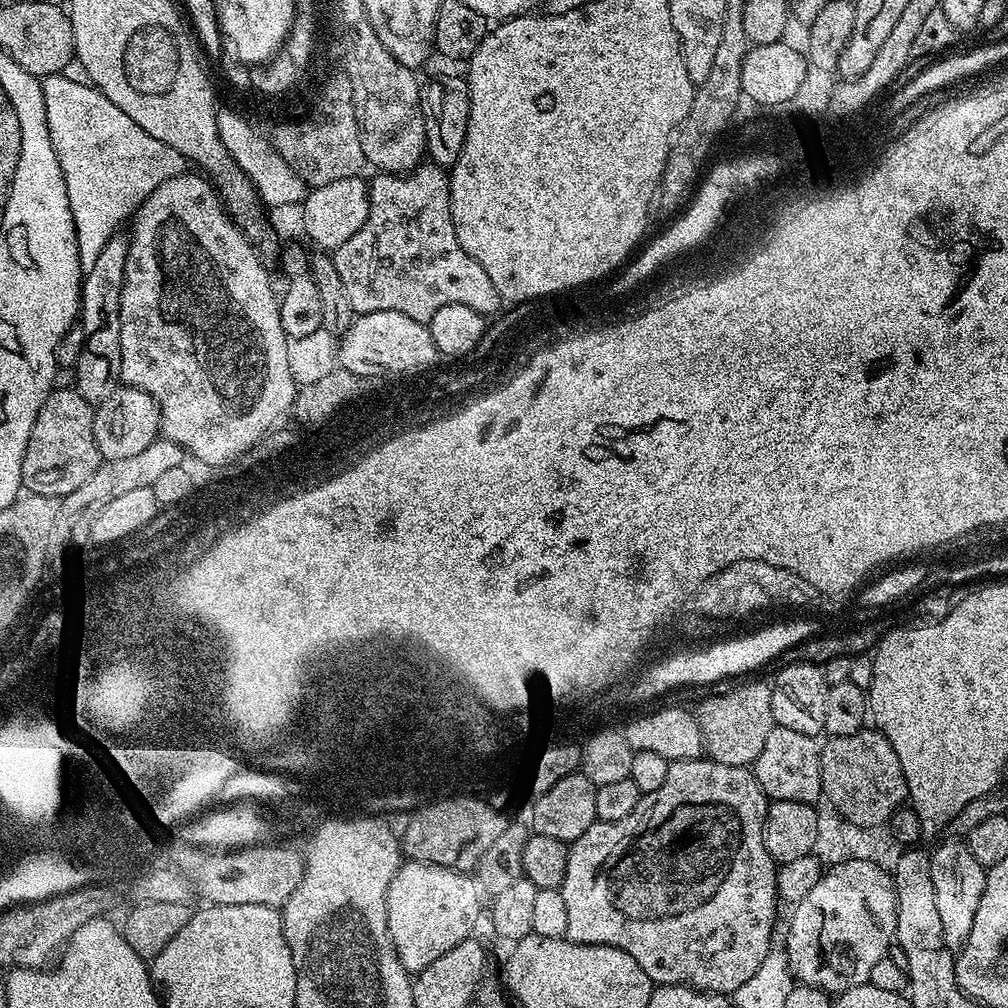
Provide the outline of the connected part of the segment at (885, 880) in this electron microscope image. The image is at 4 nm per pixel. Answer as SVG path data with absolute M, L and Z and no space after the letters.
M852 860L831 865L821 875L819 882L814 886L814 890L810 890L810 894L806 894L806 898L802 898L802 902L798 902L791 909L791 912L792 921L788 924L788 941L783 941L782 944L785 954L788 955L788 969L799 983L814 986L829 994L839 994L859 984L868 983L868 975L870 969L874 966L874 962L878 962L882 957L887 956L889 946L896 939L896 888L892 885L890 872L877 866L874 861Z

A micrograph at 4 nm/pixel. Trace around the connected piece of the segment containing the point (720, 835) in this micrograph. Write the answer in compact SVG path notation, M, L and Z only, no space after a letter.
M711 758L673 760L666 770L666 782L658 790L641 795L638 806L618 822L601 820L589 826L577 840L571 841L566 862L566 878L559 888L566 902L567 939L579 944L605 944L626 950L652 980L653 985L687 984L701 992L731 994L762 966L762 958L774 946L772 931L776 928L776 869L772 855L766 850L764 823L770 801L748 768L726 766Z

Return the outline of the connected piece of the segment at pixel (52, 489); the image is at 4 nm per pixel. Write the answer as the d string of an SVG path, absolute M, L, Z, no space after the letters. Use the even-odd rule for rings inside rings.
M75 388L55 389L42 410L38 410L34 430L30 430L30 442L22 460L23 487L33 496L67 498L101 463L98 442L94 440L94 405L86 402Z

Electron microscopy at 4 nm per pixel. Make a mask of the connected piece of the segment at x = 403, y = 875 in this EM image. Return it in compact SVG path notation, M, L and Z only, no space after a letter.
M419 860L401 863L388 887L388 930L396 946L396 956L410 974L421 972L446 950L469 939L480 920L478 885L468 872L421 864Z

